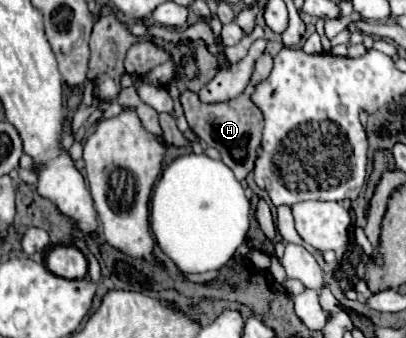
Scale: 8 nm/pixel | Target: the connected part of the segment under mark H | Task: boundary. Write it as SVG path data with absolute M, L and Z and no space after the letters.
M265 52L257 62L255 62L255 72L251 78L251 84L247 88L247 92L243 92L239 98L229 100L229 102L219 102L219 104L203 104L199 102L197 94L185 90L181 94L181 104L185 110L185 118L189 122L189 128L199 136L199 140L207 146L213 146L221 152L221 160L227 168L231 168L231 172L235 174L235 178L239 182L243 182L255 166L257 160L257 150L261 146L261 130L263 130L263 116L261 110L257 106L253 106L251 94L255 92L255 86L265 80L269 76L273 68L273 58Z

